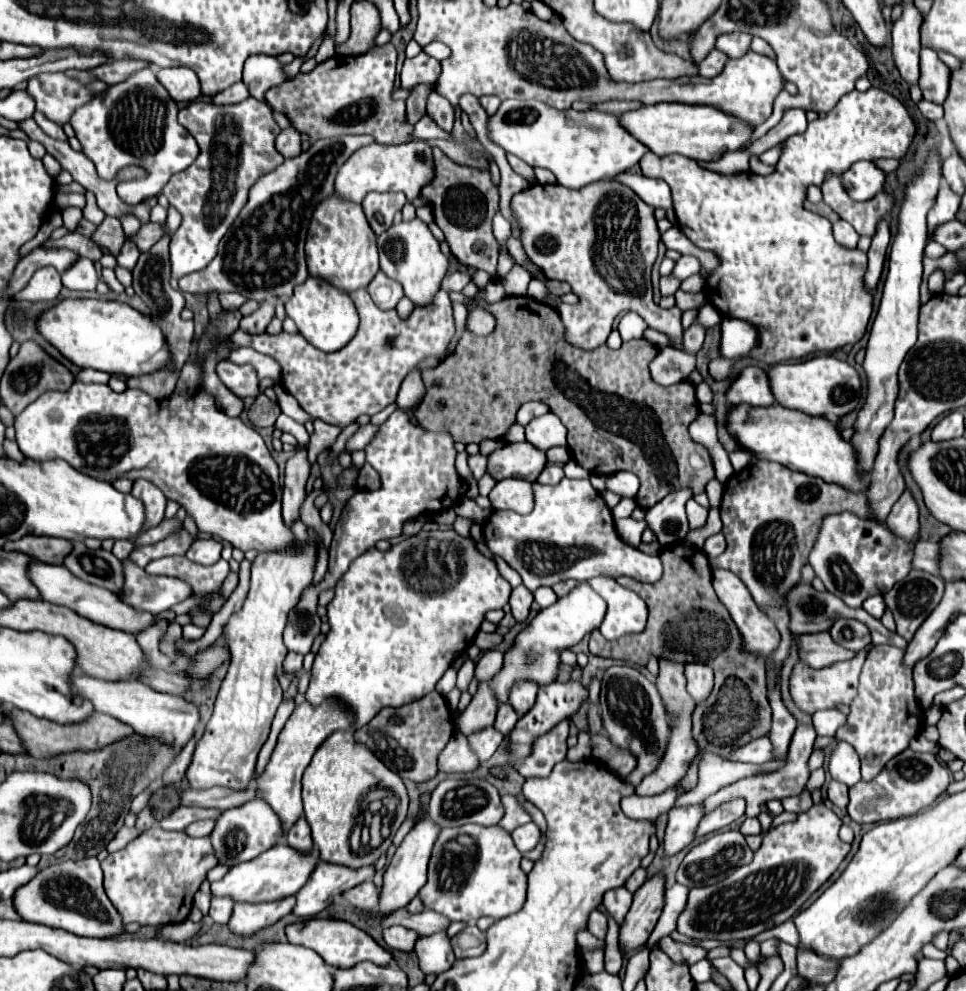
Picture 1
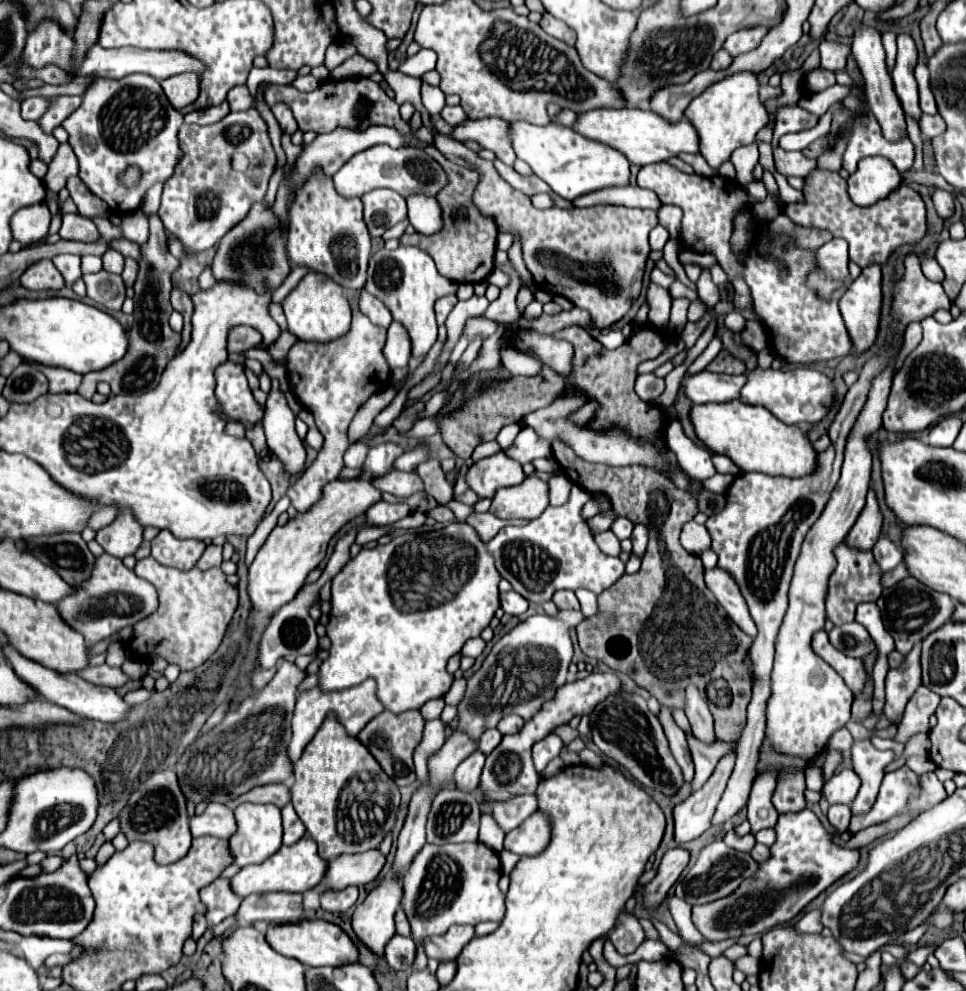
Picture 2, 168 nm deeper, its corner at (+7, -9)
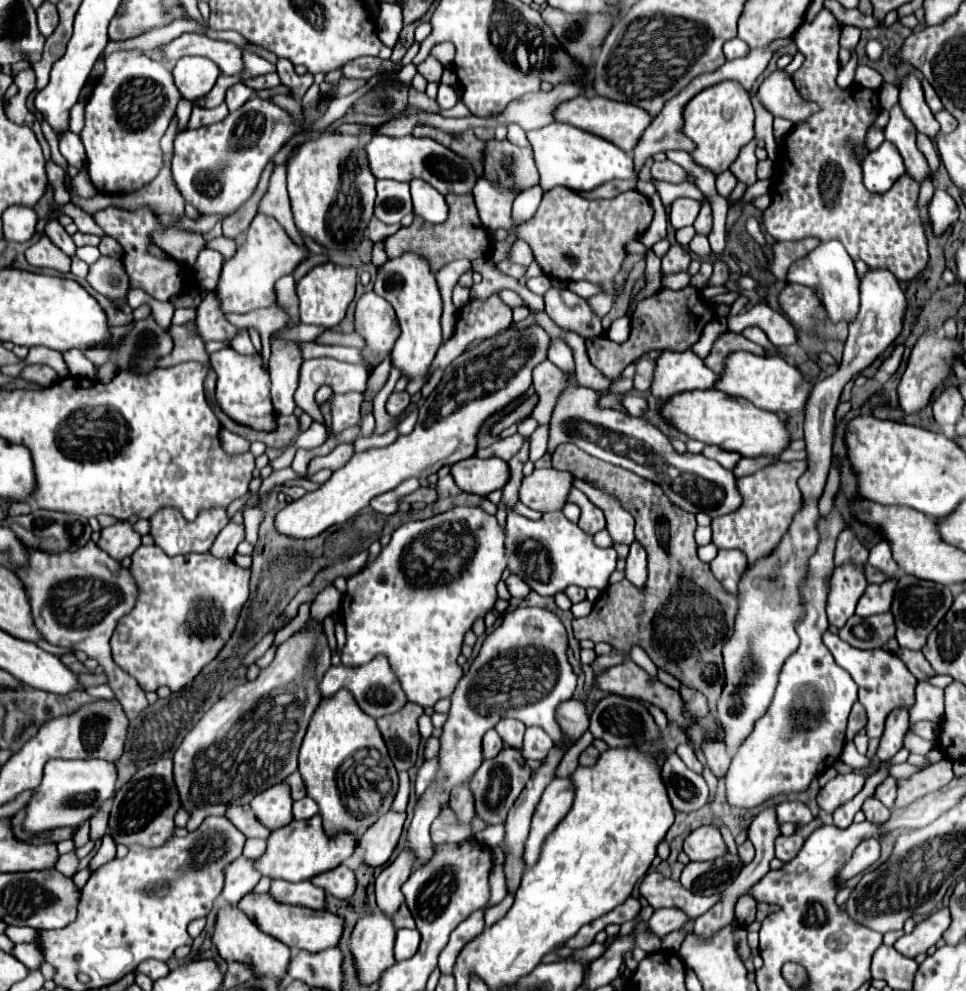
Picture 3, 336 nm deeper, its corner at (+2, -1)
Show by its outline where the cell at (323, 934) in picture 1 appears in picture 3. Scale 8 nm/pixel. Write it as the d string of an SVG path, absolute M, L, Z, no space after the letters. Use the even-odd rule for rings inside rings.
M245 895L239 905L237 905L249 919L253 919L261 931L269 933L271 937L277 937L283 941L287 947L297 947L309 953L319 953L329 947L337 947L339 939L343 935L343 919L339 915L333 915L331 911L311 911L311 909L301 909L301 907L291 907L291 905L281 905L273 901L269 895Z

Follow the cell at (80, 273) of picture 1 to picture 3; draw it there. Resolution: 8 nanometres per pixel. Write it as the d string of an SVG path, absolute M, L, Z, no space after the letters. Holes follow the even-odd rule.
M51 221L51 223L45 227L45 233L47 233L47 237L49 237L49 239L51 239L51 241L53 241L65 255L75 257L77 247L75 247L71 235L59 225L59 221Z

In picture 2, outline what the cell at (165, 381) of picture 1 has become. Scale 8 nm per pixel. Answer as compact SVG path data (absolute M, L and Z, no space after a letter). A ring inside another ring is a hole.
M156 213L148 215L150 223L150 239L146 245L142 245L142 259L138 261L140 273L134 285L134 325L128 331L128 351L126 355L94 373L84 375L82 385L78 387L78 393L84 397L92 397L96 393L96 383L106 381L112 387L112 395L142 395L150 389L154 389L160 381L160 375L166 367L166 363L176 355L180 345L180 333L174 333L168 325L168 317L172 313L170 305L170 291L172 283L170 277L178 269L180 261L170 255L168 251L168 237L166 229Z

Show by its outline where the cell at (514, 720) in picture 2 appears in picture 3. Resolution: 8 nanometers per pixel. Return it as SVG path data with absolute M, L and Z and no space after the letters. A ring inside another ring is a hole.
M503 719L497 723L497 733L501 735L505 745L511 747L521 747L523 743L523 733L525 733L525 725L519 719Z

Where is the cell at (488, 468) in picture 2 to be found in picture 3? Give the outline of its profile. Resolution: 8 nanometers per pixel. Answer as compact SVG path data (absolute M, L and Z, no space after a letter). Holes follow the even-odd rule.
M469 457L451 465L451 475L463 491L485 497L491 491L503 489L509 483L511 471L509 465L499 457Z

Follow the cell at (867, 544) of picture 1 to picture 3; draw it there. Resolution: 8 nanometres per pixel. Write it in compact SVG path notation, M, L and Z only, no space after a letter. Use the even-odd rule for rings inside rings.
M843 563L835 569L831 579L831 595L827 599L829 623L841 629L847 619L855 613L855 605L869 581L865 577L865 567L855 563Z

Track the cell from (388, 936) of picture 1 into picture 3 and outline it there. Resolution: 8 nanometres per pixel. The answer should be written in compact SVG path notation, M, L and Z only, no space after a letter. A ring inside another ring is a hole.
M399 929L395 939L395 961L411 959L419 947L419 931L417 929Z

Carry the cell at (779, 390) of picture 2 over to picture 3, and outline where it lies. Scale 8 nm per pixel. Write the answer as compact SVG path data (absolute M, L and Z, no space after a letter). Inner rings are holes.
M737 351L727 357L727 367L715 389L733 397L745 397L759 409L775 413L799 413L805 411L813 385L797 367L789 365L781 357L757 357L747 351Z

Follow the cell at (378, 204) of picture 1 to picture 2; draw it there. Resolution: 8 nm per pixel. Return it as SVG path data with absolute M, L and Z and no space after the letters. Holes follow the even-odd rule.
M374 189L362 197L364 221L372 237L406 219L406 199L392 189Z

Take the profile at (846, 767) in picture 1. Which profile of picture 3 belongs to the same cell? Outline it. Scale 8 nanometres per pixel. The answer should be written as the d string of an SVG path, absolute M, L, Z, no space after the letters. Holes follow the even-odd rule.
M851 771L847 775L833 777L817 795L819 807L827 813L833 813L833 809L847 803L863 789L865 779L867 779L867 771Z

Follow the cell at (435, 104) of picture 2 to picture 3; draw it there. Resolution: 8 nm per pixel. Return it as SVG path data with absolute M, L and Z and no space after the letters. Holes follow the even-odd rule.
M427 57L421 65L417 65L417 71L427 79L427 83L439 83L441 73L443 73L443 65L437 59Z

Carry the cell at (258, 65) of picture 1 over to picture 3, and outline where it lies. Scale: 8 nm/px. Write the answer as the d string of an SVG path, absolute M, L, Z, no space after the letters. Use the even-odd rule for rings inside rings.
M237 83L237 85L233 85L233 87L227 91L225 103L227 103L229 111L235 111L235 109L239 109L241 105L245 105L245 101L249 101L251 95L253 95L253 89L251 89L251 87L247 87L245 83Z

